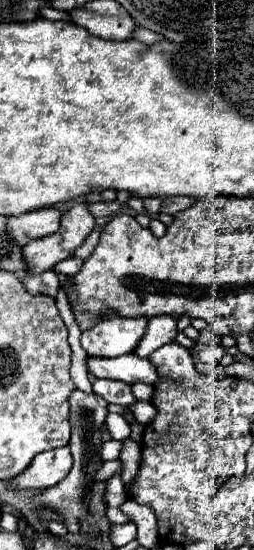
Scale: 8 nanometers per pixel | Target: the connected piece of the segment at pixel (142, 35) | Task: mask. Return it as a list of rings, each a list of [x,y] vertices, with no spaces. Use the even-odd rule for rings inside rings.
[[[139,26],[139,30],[137,30],[137,34],[133,34],[133,36],[135,36],[135,40],[139,40],[139,42],[143,42],[143,44],[153,44],[153,42],[163,40],[161,34],[153,34],[151,30],[145,30],[145,28],[141,28],[141,26]]]

